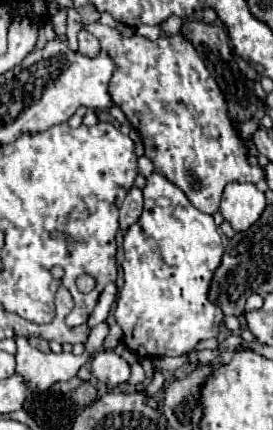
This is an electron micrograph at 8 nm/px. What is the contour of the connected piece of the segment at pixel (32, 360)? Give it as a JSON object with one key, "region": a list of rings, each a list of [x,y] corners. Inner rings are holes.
{"region":[[[106,323],[96,325],[90,331],[90,335],[88,335],[88,341],[84,345],[84,353],[82,355],[74,355],[74,353],[58,353],[58,355],[56,353],[42,353],[42,351],[30,347],[28,339],[18,337],[16,339],[16,345],[18,345],[18,351],[16,351],[16,371],[18,371],[18,375],[24,377],[24,383],[26,383],[28,389],[46,391],[46,389],[50,389],[58,381],[68,381],[68,379],[76,377],[78,369],[92,359],[92,355],[98,351],[98,347],[102,345],[102,341],[104,341],[106,335],[108,335],[108,325]]]}

